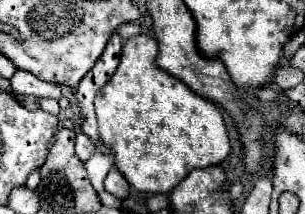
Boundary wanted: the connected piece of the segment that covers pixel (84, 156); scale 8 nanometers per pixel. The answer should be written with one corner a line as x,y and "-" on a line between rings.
77,131
77,139
75,139
75,153
81,161
87,161
93,153
95,153
95,145
91,141
89,135
85,135
83,131

